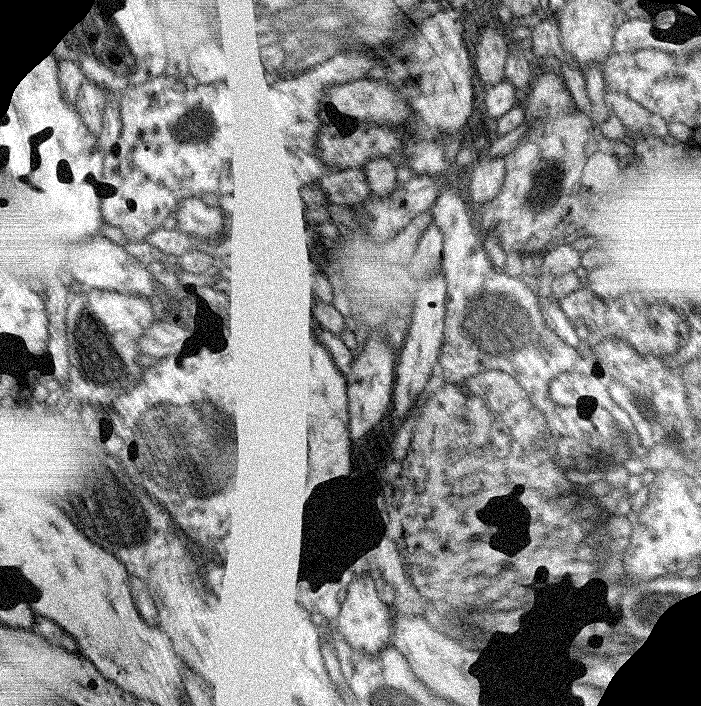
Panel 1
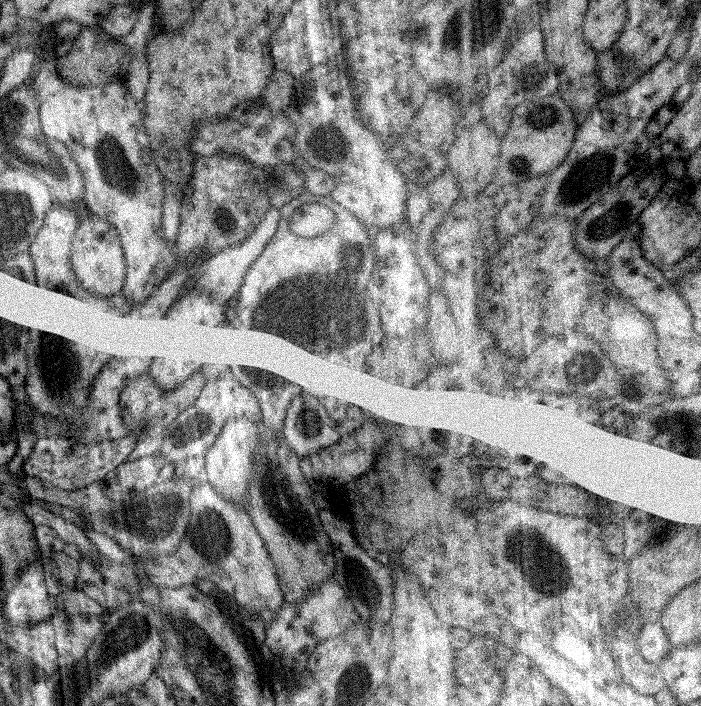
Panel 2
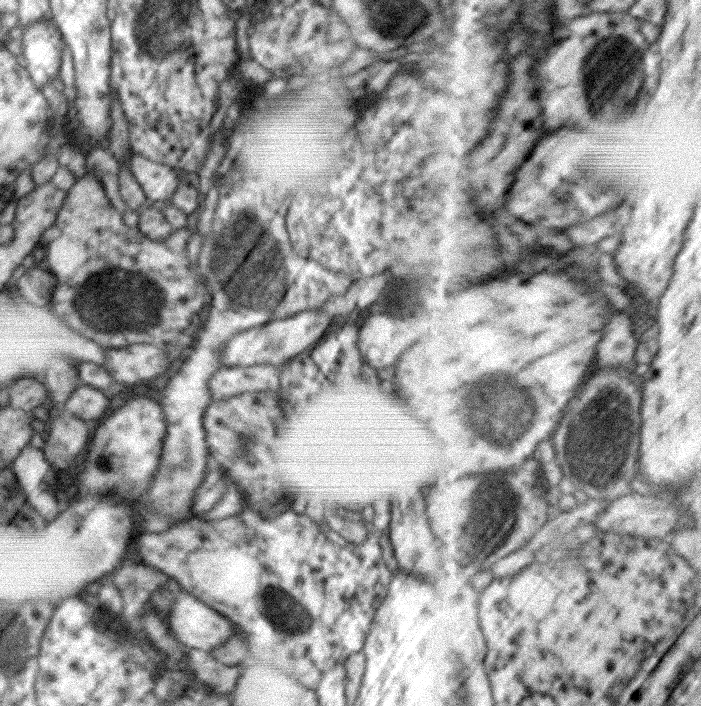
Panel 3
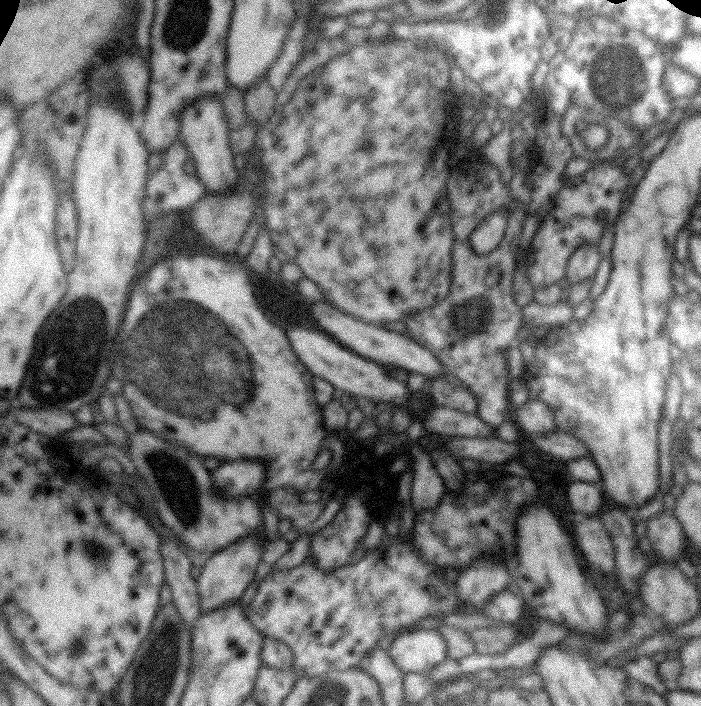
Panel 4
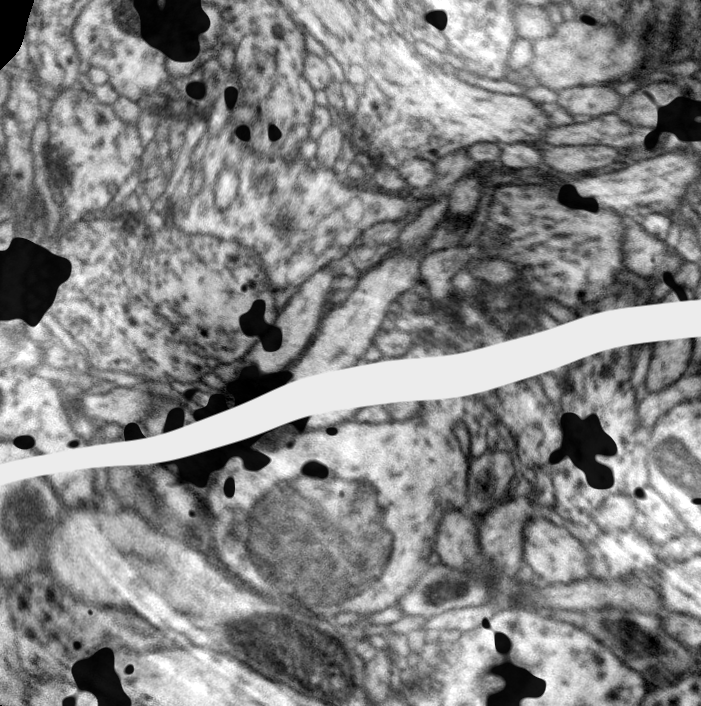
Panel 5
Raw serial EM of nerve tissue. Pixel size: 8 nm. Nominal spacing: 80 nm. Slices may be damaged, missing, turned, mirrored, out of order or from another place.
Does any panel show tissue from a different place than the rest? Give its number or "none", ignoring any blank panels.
2

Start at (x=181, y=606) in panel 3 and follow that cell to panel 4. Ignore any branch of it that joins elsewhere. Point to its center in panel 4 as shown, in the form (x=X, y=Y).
(x=420, y=652)

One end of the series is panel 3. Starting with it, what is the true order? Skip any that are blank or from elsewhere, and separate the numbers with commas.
3, 1, 4, 5

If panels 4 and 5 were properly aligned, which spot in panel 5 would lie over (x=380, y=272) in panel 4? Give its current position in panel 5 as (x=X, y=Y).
(x=217, y=309)

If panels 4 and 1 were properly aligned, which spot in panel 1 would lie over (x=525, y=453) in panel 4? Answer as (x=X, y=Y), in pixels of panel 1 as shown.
(x=462, y=165)

